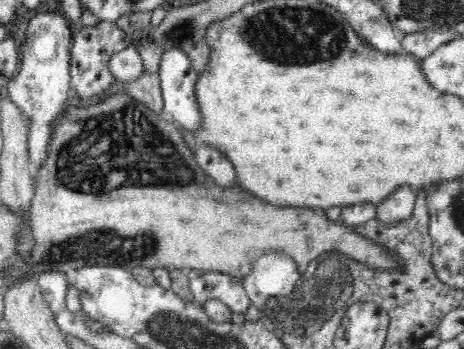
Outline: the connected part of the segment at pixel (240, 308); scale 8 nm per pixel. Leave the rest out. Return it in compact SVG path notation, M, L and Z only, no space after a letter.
M190 269L188 273L196 303L220 300L233 314L245 318L251 302L239 277L214 270Z

